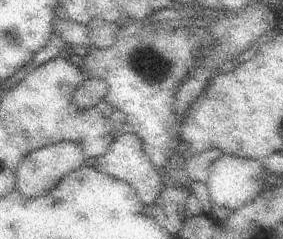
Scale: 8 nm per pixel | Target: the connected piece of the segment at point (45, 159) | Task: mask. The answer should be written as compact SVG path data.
M72 141L33 150L16 170L16 189L26 198L47 195L66 176L80 170L88 159L79 144Z

